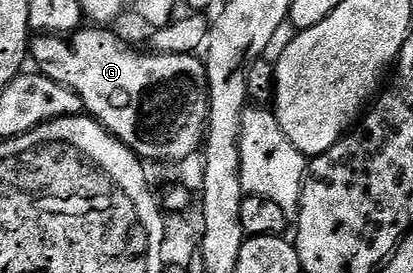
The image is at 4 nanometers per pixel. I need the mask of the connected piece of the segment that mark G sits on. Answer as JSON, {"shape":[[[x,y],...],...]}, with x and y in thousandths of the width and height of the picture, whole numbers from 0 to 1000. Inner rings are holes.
{"shape":[[[199,99],[172,147],[148,128],[90,128],[75,150],[75,223],[87,264],[177,326],[201,363],[206,414],[228,429],[334,575],[361,590],[448,590],[489,542],[506,454],[506,293],[496,227],[465,194],[329,194],[300,165],[264,99]]]}

